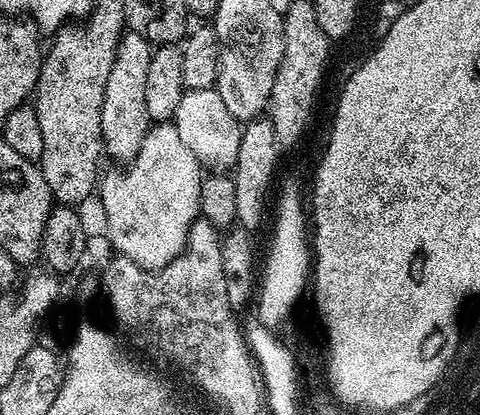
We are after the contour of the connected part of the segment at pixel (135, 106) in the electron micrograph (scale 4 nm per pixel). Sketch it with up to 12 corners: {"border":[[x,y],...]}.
{"border":[[125,32],[102,103],[104,150],[127,163],[152,125],[153,50]]}

